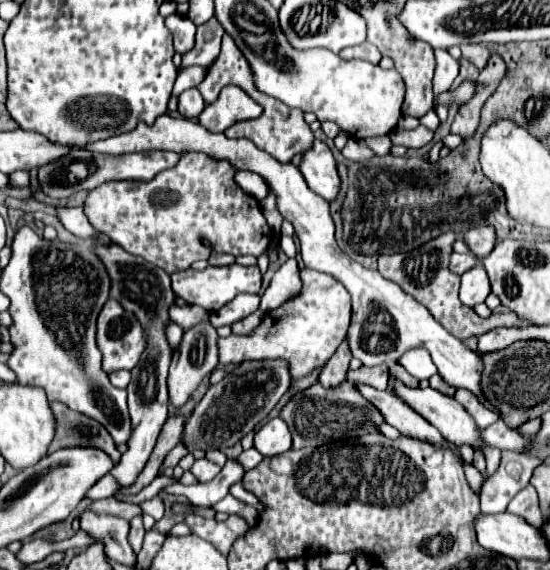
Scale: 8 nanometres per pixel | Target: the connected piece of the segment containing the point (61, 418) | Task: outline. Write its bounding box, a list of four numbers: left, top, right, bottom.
[49,403,121,463]

